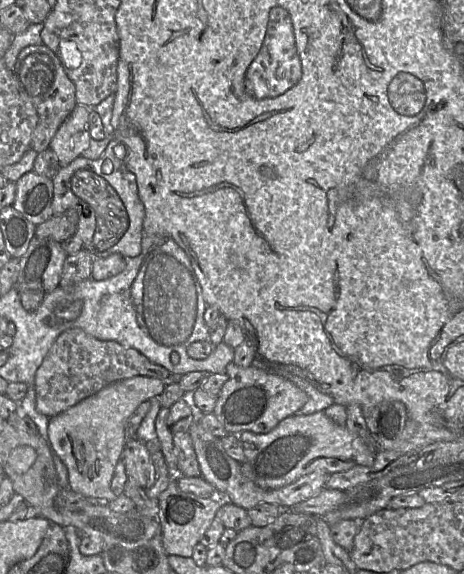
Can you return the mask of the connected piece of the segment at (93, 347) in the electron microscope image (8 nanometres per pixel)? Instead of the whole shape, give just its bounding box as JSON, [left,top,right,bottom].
[35,328,182,417]

